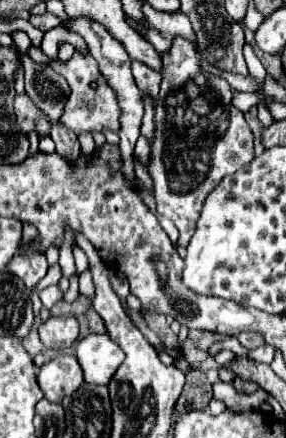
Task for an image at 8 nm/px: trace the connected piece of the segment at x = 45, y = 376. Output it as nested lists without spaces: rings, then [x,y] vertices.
[[[59,354],[41,366],[37,382],[47,400],[61,402],[83,384],[83,370],[79,370],[79,362],[73,354]]]

